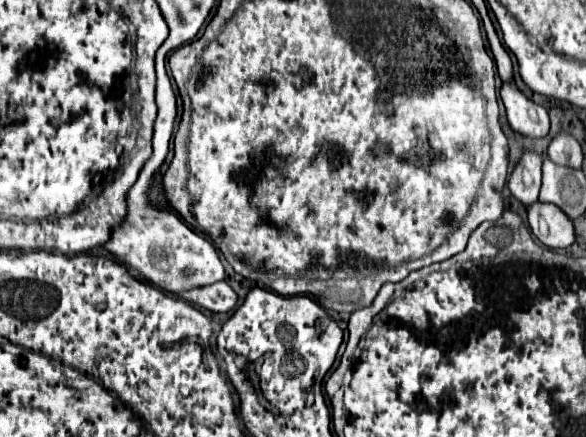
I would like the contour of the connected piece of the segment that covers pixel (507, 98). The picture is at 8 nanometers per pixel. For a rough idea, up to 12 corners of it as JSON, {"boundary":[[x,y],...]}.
{"boundary":[[514,82],[500,90],[508,124],[526,138],[544,138],[548,112]]}

